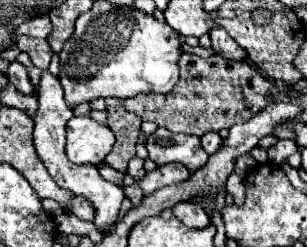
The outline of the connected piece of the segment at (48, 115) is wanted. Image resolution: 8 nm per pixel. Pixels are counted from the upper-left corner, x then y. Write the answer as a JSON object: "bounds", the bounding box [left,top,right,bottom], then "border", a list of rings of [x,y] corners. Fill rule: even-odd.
{"bounds":[33,71,125,231],"border":[[[43,71],[41,81],[35,89],[35,95],[39,99],[39,111],[35,115],[35,133],[33,133],[37,155],[45,163],[49,175],[57,181],[59,187],[69,189],[75,195],[85,195],[95,205],[95,227],[101,231],[103,227],[117,221],[117,213],[119,213],[119,207],[121,207],[125,193],[121,187],[105,181],[99,175],[99,169],[95,165],[75,165],[67,159],[67,155],[65,155],[65,125],[73,117],[73,111],[69,111],[69,107],[63,99],[63,87],[61,87],[59,79],[53,73]],[[85,167],[95,167],[95,171],[85,171]]]}

